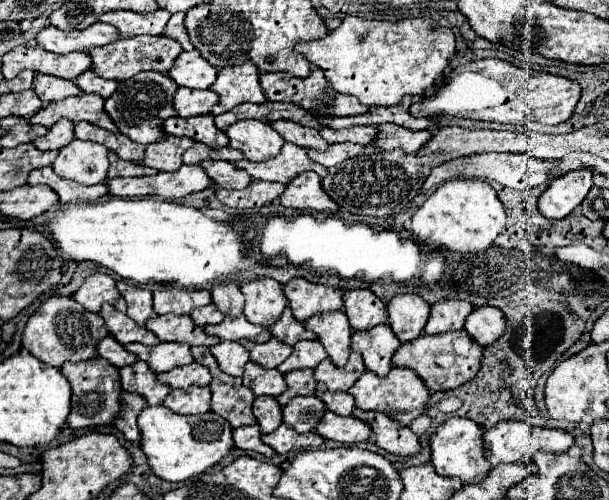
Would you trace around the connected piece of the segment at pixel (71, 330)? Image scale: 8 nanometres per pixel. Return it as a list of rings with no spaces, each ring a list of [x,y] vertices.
[[[51,296],[27,320],[23,332],[23,346],[47,366],[61,368],[63,362],[81,362],[93,358],[97,342],[109,336],[105,322],[99,314],[83,310],[71,296]]]

